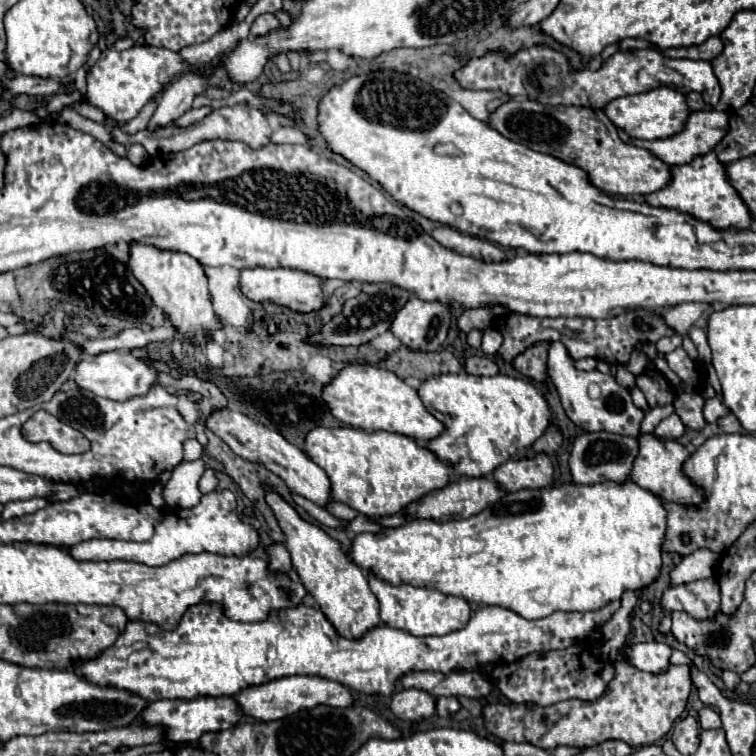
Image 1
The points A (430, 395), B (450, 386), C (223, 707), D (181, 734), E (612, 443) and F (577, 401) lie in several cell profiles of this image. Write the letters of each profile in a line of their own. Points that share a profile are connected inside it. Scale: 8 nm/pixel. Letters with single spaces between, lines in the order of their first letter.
A B
C D
E
F

